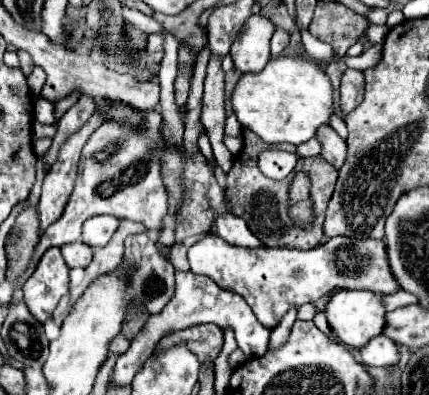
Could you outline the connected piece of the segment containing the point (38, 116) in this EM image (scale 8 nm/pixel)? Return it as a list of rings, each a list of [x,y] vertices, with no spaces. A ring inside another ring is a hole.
[[[38,99],[34,103],[34,119],[45,125],[56,125],[56,115],[54,115],[54,103],[48,99]]]

